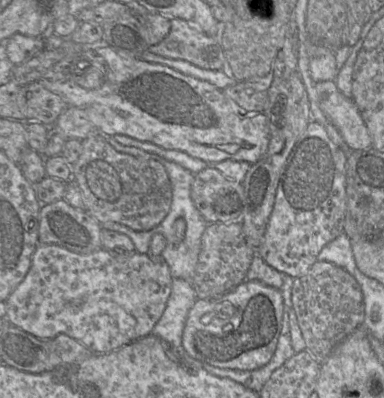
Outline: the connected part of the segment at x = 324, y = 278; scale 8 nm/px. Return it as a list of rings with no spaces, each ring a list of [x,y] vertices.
[[[316,261],[308,272],[294,278],[292,308],[306,344],[306,350],[322,365],[333,349],[364,322],[361,286],[343,268],[327,261]]]

